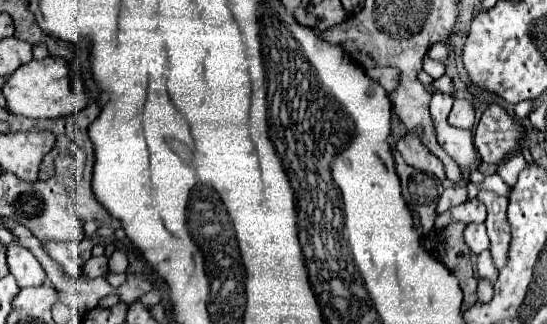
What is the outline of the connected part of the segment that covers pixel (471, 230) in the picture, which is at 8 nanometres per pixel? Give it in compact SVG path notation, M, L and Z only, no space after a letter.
M469 223L465 227L465 243L473 253L481 253L485 249L489 249L489 237L485 233L485 225L483 223Z

